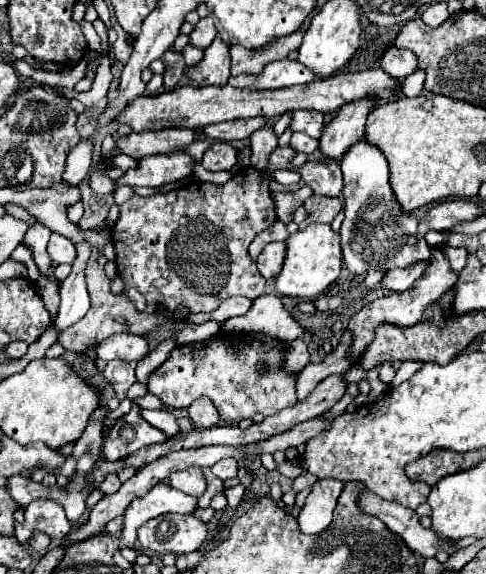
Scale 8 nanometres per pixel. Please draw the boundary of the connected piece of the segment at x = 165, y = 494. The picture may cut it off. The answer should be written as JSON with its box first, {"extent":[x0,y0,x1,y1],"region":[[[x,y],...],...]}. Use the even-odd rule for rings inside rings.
{"extent":[120,482,196,548],"region":[[[158,482],[152,490],[148,490],[144,496],[136,496],[122,514],[122,530],[120,530],[120,542],[128,548],[136,542],[136,532],[140,526],[144,526],[148,520],[168,514],[168,512],[180,512],[180,514],[192,514],[196,508],[196,498],[188,498],[188,494],[180,494],[180,490],[174,490],[172,486],[166,486]]]}

